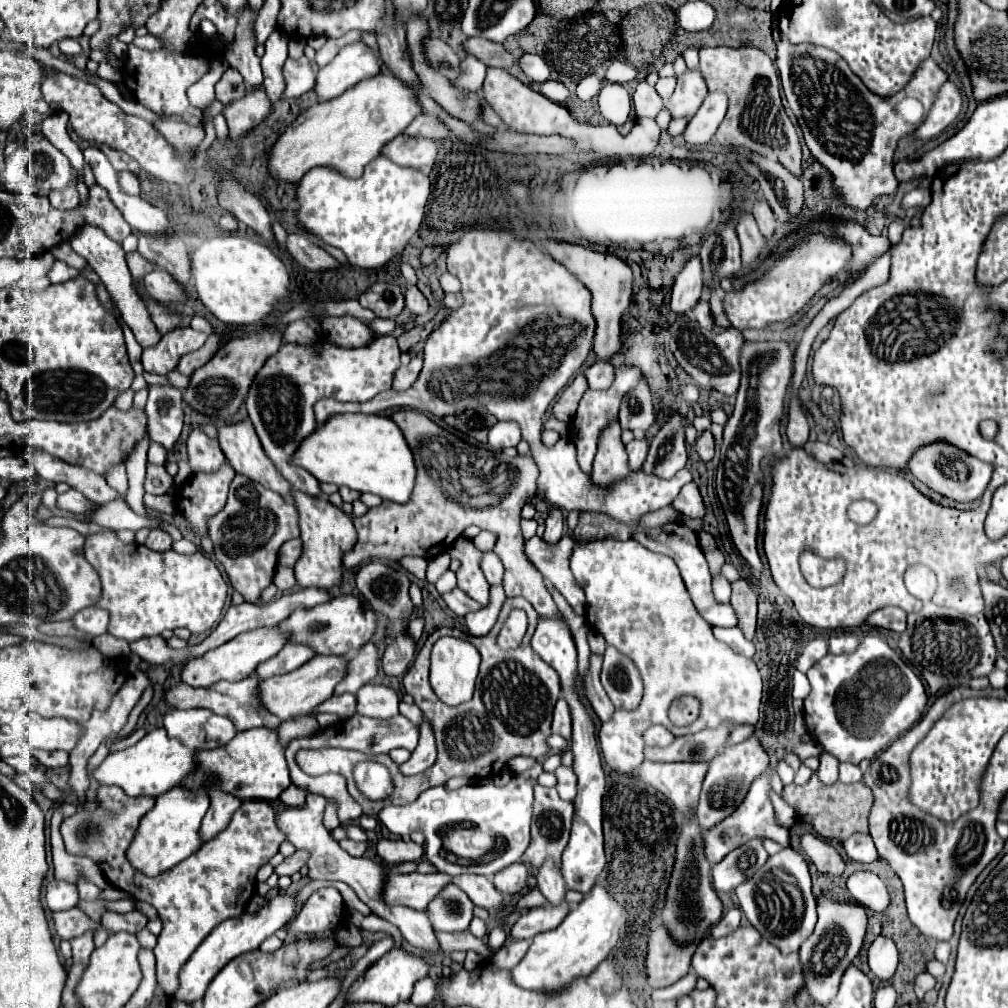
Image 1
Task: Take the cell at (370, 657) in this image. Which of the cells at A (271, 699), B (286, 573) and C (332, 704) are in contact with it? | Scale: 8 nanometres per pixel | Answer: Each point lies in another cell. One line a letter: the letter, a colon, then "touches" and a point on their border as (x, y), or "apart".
A: touches (345, 676)
B: apart
C: touches (345, 691)

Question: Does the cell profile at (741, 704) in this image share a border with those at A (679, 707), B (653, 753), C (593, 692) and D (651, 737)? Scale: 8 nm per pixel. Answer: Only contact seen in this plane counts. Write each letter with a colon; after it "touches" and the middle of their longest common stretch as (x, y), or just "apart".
A: touches (678, 698)
B: touches (704, 729)
C: touches (608, 718)
D: touches (654, 724)

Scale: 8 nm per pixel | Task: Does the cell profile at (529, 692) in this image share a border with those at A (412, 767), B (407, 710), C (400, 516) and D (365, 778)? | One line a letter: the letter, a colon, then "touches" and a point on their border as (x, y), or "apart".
A: touches (435, 746)
B: touches (418, 707)
C: touches (527, 600)
D: touches (390, 776)

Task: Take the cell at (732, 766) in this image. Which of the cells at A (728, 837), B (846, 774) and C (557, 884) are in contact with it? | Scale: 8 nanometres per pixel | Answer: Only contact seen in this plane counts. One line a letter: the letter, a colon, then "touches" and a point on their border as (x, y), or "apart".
A: touches (739, 803)
B: apart
C: apart

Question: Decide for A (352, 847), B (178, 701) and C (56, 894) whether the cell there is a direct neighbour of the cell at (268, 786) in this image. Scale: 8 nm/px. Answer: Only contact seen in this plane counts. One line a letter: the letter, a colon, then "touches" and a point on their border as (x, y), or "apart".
A: apart
B: touches (257, 727)
C: apart

